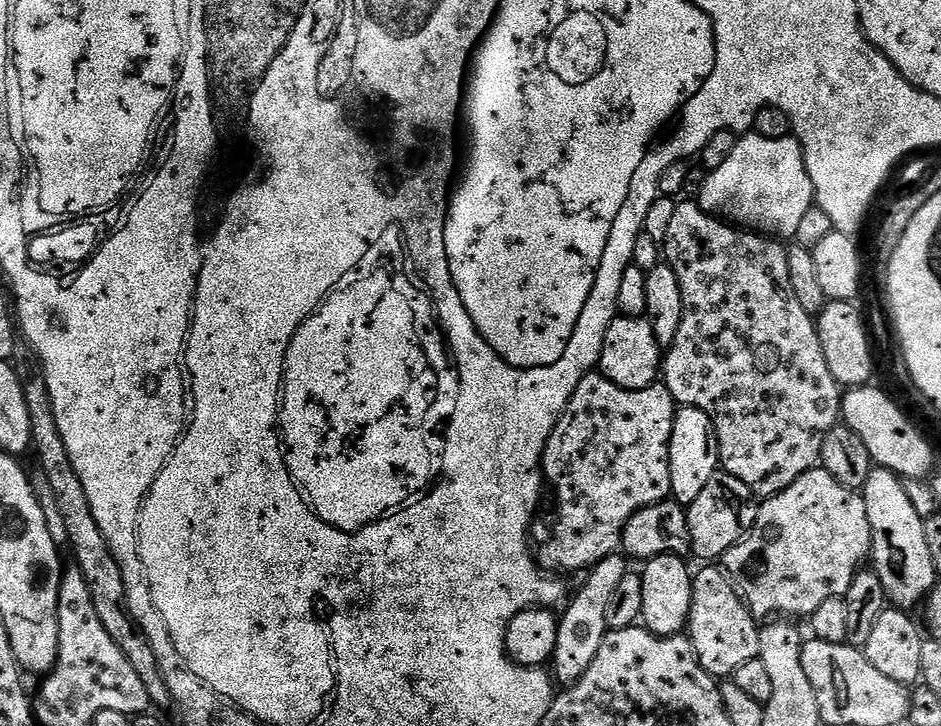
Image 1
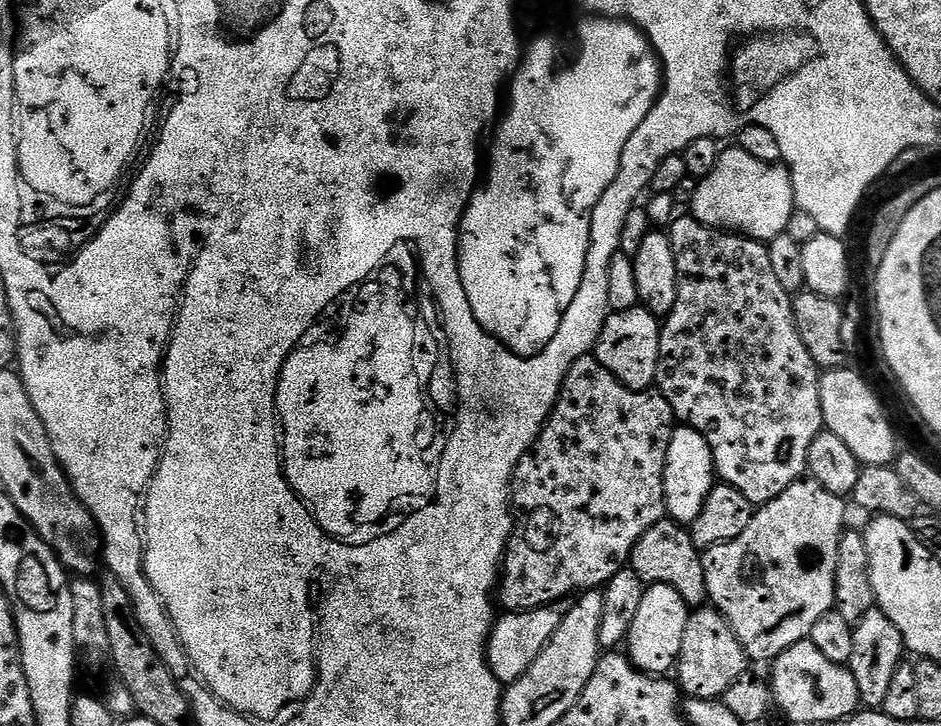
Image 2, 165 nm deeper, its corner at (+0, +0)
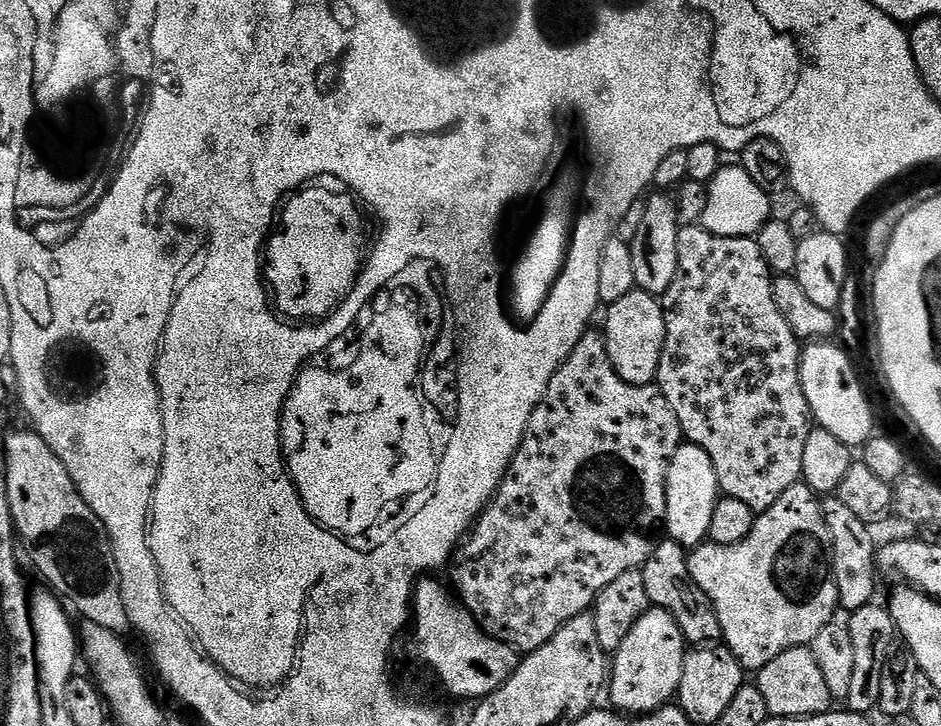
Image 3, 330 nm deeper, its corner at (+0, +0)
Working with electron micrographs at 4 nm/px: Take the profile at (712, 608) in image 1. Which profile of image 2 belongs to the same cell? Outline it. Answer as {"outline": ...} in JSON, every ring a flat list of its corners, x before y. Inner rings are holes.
{"outline":[[700,606,689,615,686,622,686,630,682,634,682,650,678,661,678,686,685,697,693,700,718,700,730,690,730,685,744,672,749,671,750,661,744,653,742,642,734,634,734,630,728,625,728,620,721,612,712,606]]}

